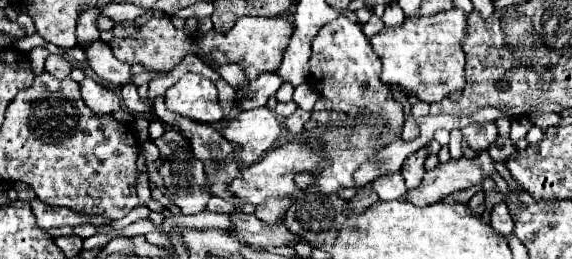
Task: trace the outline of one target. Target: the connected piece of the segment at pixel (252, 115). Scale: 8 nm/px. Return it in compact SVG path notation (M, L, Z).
M267 106L253 108L239 112L237 118L229 120L223 136L241 146L243 162L255 162L281 136L281 122Z

